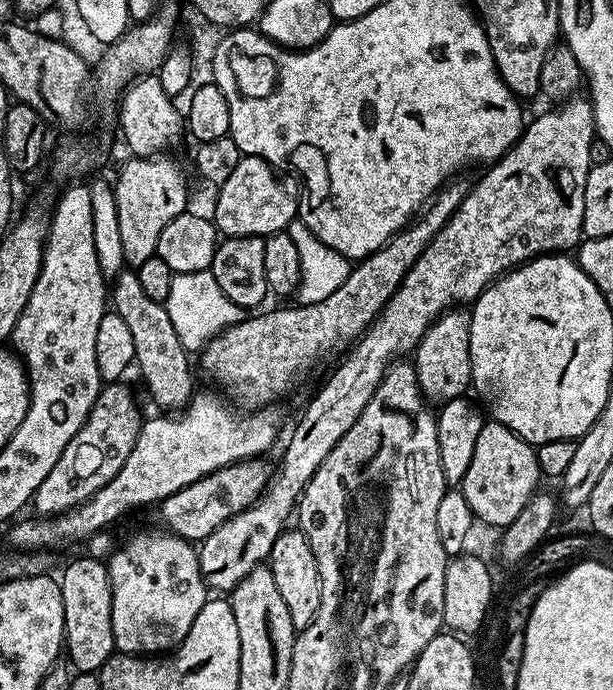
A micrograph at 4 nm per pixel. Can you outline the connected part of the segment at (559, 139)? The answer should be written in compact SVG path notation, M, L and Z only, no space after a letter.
M580 99L563 101L559 106L553 107L556 108L553 112L544 112L537 120L529 119L516 145L495 161L477 184L473 183L469 187L458 210L454 210L448 224L438 230L426 250L422 250L418 262L410 266L400 288L394 290L379 316L372 321L363 336L355 341L354 347L347 353L349 356L329 374L328 381L313 394L312 401L305 406L304 413L301 414L300 421L284 448L280 468L278 464L260 499L234 518L222 522L222 526L218 526L218 530L211 532L199 545L202 578L209 589L216 591L217 588L220 591L217 593L220 594L231 593L232 589L238 586L238 582L242 582L242 578L250 574L250 570L261 567L267 561L274 542L281 532L285 531L287 524L284 523L287 522L288 515L291 512L293 515L300 497L304 495L304 488L310 478L314 478L318 466L322 466L326 454L330 454L330 450L338 446L342 434L346 434L346 430L354 426L358 414L362 414L366 402L370 402L374 390L384 381L384 374L393 361L403 357L400 356L403 352L411 353L415 350L428 327L443 312L449 311L453 306L464 306L475 301L493 280L499 280L505 272L519 268L538 256L567 253L581 243L586 178L593 165L590 146L592 141L597 139L597 134L591 99Z

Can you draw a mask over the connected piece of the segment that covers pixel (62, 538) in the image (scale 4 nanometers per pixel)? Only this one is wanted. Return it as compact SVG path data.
M197 391L183 409L175 414L156 414L160 416L154 417L153 420L145 419L140 425L134 450L130 450L130 458L126 458L122 470L118 470L118 474L110 478L110 482L106 482L102 490L95 492L86 503L79 504L59 516L24 520L21 524L13 523L12 533L8 536L11 547L16 550L53 550L52 548L60 548L63 544L76 544L79 540L80 543L87 542L95 532L112 526L108 524L114 523L119 516L126 515L131 508L140 508L143 504L155 505L170 494L198 482L203 476L217 472L227 464L263 457L264 451L275 442L276 435L280 432L280 416L268 407L272 406L248 410L252 412L239 412L238 409L231 408L220 396L215 396L212 392Z

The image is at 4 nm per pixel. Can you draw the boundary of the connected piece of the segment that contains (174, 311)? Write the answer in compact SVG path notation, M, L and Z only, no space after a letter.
M211 271L175 273L170 282L166 307L170 322L174 322L174 331L189 354L199 353L212 339L242 318L242 310L222 294L222 286L214 282Z

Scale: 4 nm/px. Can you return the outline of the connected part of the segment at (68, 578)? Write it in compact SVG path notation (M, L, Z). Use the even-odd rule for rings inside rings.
M81 554L58 576L64 611L64 648L71 667L76 672L99 673L100 667L116 652L112 629L112 587L108 565L95 556Z

